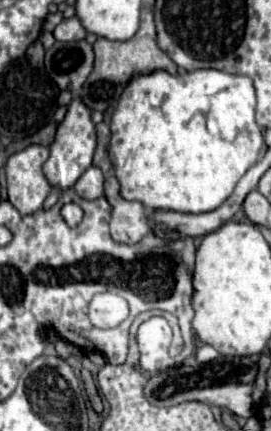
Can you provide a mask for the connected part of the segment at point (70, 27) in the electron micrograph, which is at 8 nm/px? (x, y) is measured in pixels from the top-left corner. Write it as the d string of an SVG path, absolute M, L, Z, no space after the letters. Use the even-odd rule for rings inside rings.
M77 17L63 19L53 31L53 37L57 41L81 41L81 39L85 39L85 35L87 35L87 31Z

